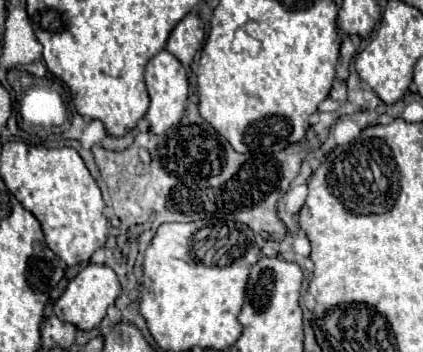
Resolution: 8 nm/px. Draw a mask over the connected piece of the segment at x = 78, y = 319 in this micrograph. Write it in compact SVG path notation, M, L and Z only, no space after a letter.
M88 264L68 284L66 292L56 300L54 314L60 320L64 320L66 324L74 324L78 330L92 330L104 320L108 306L114 304L118 294L120 294L120 282L118 282L114 270L108 266L100 266L100 264Z

